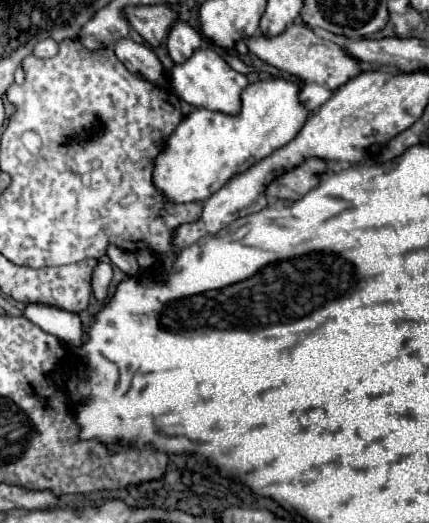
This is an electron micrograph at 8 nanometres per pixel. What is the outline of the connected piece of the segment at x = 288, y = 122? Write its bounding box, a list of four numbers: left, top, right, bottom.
[153,79,311,203]

